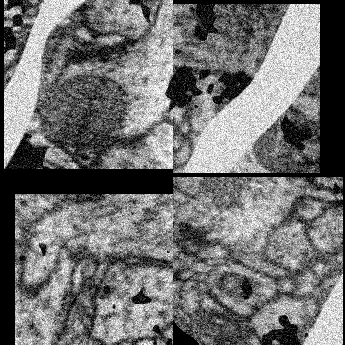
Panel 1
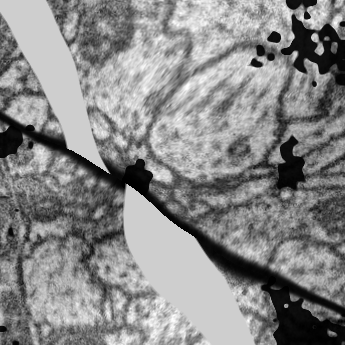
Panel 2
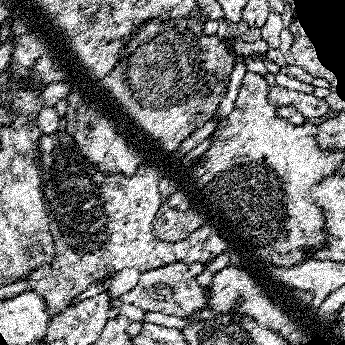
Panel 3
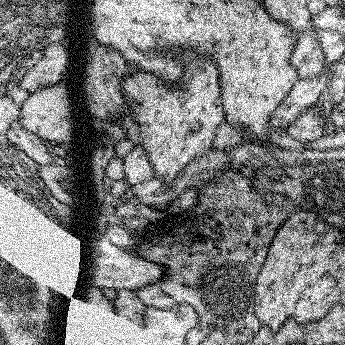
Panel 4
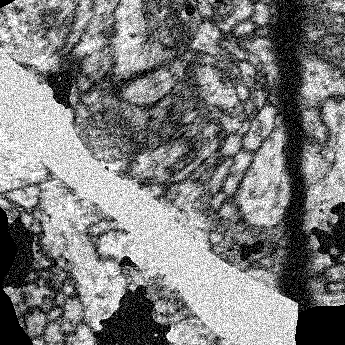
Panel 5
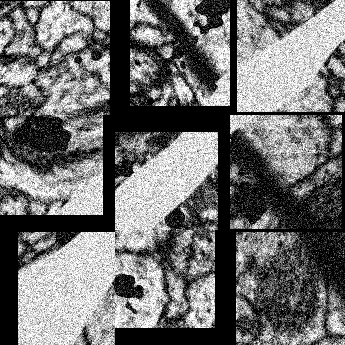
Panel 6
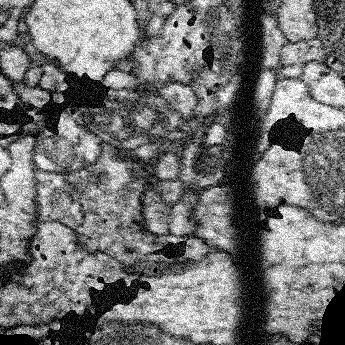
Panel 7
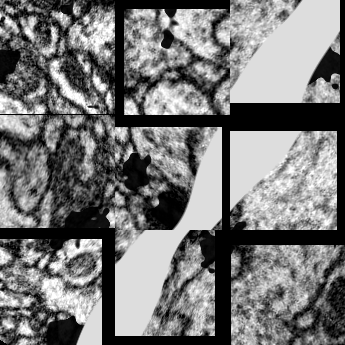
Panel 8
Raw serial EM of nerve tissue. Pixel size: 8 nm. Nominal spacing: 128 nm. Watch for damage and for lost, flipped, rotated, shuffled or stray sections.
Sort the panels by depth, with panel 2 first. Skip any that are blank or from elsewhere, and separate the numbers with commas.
2, 4, 6, 7, 8, 5, 1, 3

